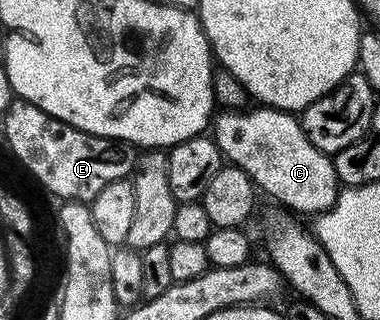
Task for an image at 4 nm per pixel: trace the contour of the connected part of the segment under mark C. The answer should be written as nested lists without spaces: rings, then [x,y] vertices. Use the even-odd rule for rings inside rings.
[[[246,108],[218,113],[211,122],[211,137],[221,149],[226,163],[239,167],[269,198],[286,206],[294,215],[325,213],[335,204],[339,193],[333,158],[319,152],[303,132],[292,113],[272,108]]]

